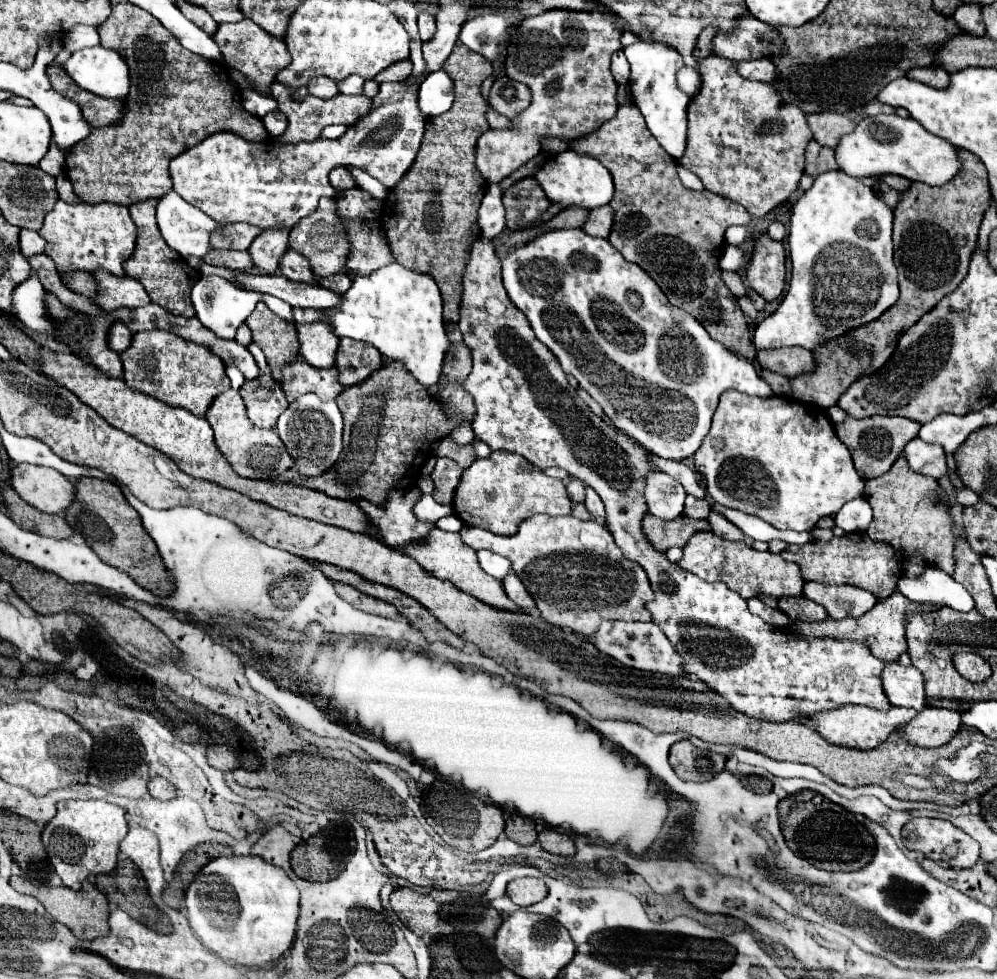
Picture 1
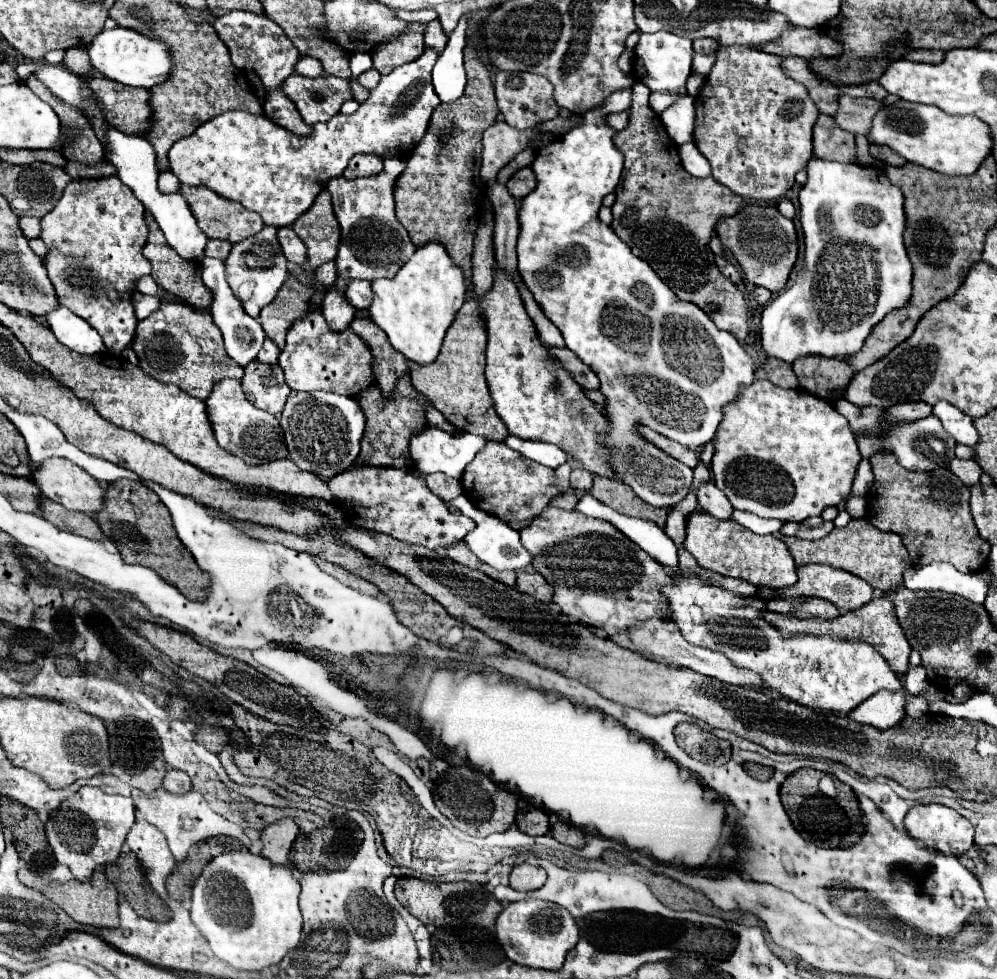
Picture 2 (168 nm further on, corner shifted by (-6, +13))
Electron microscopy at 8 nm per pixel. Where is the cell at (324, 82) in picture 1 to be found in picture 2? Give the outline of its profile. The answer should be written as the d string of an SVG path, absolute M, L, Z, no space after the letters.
M302 56L302 58L298 60L298 74L308 76L308 78L316 78L316 76L324 76L326 72L324 72L320 60L310 58L310 56Z

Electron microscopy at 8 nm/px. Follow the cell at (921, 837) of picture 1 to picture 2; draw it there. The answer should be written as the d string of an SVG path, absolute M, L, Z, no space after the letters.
M918 804L904 818L906 832L940 854L960 856L974 844L974 828L942 804Z

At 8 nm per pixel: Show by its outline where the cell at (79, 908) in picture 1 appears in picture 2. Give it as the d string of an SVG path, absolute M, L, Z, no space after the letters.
M22 868L18 872L18 880L24 886L40 890L46 898L50 898L54 904L58 904L68 916L72 916L80 924L90 924L96 928L118 928L118 900L116 900L118 892L116 892L114 884L104 876L104 872L94 872L92 880L88 880L88 882L70 880L70 882L58 884L58 882L48 882L48 880L40 878L38 874L30 872L28 868Z

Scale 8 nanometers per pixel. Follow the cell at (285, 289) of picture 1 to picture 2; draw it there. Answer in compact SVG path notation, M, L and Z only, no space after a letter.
M352 280L352 282L348 282L344 294L354 304L354 308L358 308L358 310L368 310L370 304L372 304L372 298L374 298L372 286L366 280Z

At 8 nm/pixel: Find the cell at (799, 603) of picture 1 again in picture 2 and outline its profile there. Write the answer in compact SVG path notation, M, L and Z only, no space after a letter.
M772 598L766 602L766 610L778 614L794 614L796 618L822 618L834 620L840 616L838 608L822 598Z

